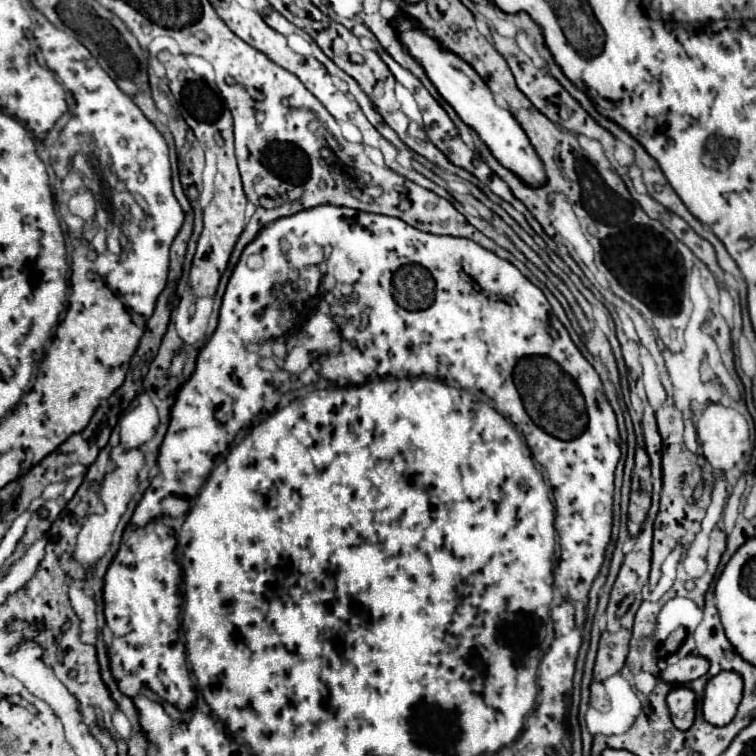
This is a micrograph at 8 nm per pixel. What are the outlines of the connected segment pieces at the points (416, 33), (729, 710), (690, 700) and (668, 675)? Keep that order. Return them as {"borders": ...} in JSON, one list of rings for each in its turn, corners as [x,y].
{"borders":[[[[397,17],[395,21],[397,21],[401,43],[425,67],[429,79],[433,81],[433,85],[437,87],[441,97],[455,109],[455,113],[463,119],[463,123],[467,123],[479,135],[479,139],[489,147],[493,157],[505,169],[513,171],[525,185],[535,187],[535,189],[543,187],[547,183],[547,175],[545,175],[543,163],[541,163],[539,155],[535,153],[529,137],[525,135],[521,125],[515,121],[511,111],[501,109],[493,101],[489,87],[485,85],[485,81],[481,81],[481,77],[475,73],[475,69],[469,63],[461,61],[457,55],[445,53],[445,49],[441,49],[441,45],[437,45],[437,41],[433,41],[433,37],[429,37],[427,33],[421,33],[421,29],[417,29],[413,21],[403,19],[403,17]]],[[[721,671],[719,675],[711,677],[705,685],[705,697],[703,697],[703,717],[711,725],[723,727],[727,725],[737,711],[737,705],[741,701],[741,689],[743,681],[741,675],[733,671]]],[[[685,685],[673,687],[667,695],[667,705],[671,711],[673,725],[679,731],[687,731],[695,719],[695,693]]],[[[687,655],[679,659],[675,665],[667,665],[667,669],[661,673],[661,679],[667,683],[689,683],[693,679],[699,679],[709,671],[709,659],[701,655]]]]}

